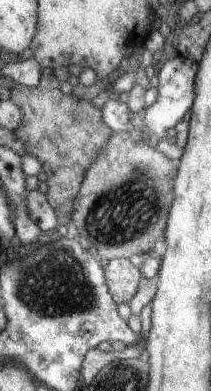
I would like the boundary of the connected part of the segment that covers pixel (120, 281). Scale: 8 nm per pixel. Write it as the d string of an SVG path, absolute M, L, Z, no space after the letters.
M125 257L112 259L106 264L105 279L108 280L109 291L118 303L128 303L136 294L143 276L138 270Z

